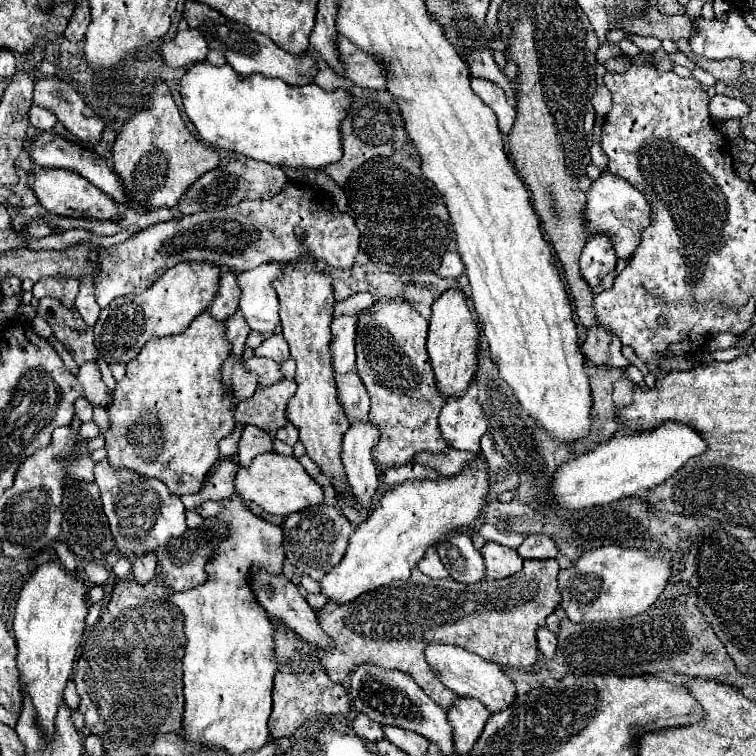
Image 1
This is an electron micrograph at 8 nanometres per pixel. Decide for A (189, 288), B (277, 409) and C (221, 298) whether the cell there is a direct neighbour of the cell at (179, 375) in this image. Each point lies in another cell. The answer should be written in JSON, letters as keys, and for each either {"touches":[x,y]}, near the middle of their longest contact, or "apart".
{"A":{"touches":[167,335]},"B":{"touches":[234,414]},"C":{"touches":[214,317]}}

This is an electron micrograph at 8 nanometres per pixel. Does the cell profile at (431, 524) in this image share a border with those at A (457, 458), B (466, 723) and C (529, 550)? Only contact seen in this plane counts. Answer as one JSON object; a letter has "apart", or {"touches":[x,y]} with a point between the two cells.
{"A":{"touches":[462,471]},"B":"apart","C":"apart"}

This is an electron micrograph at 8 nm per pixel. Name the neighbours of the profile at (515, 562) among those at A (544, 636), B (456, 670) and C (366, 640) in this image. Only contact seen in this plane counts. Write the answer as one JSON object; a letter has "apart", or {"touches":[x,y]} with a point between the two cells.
{"A":"apart","B":"apart","C":{"touches":[508,575]}}

